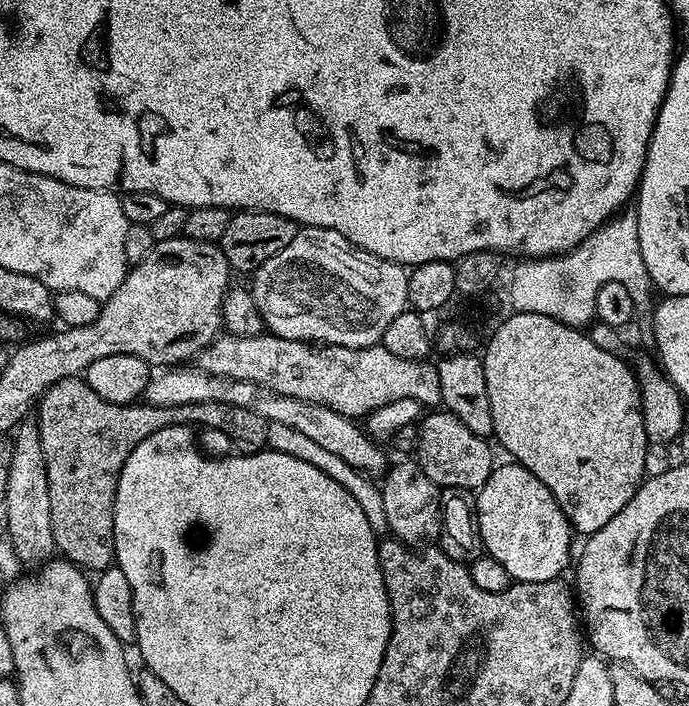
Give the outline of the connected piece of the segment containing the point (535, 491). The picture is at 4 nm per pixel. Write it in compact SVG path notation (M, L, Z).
M515 462L497 463L490 478L476 492L476 521L487 555L506 566L513 581L546 582L555 580L568 564L574 529L558 506L554 494Z

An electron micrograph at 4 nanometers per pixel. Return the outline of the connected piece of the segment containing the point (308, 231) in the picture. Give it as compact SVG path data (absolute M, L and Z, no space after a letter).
M301 227L297 231L294 242L290 242L290 246L284 247L283 250L278 250L278 254L274 254L274 258L266 258L266 262L262 262L262 266L251 273L250 280L252 280L250 291L264 319L265 329L273 336L281 336L287 340L303 340L316 346L337 344L343 348L371 348L379 345L382 334L386 334L386 326L390 326L390 321L398 318L398 314L402 314L409 307L408 272L405 265L378 258L374 254L354 246L342 234L338 234L329 228Z

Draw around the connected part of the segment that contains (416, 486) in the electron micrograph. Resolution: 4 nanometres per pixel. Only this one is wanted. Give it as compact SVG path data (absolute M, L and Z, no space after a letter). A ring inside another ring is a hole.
M404 458L400 461L401 464L393 463L382 477L382 483L379 485L382 507L386 510L388 532L409 546L420 546L439 537L442 515L440 489L434 482L430 482L430 478L426 478L415 459Z

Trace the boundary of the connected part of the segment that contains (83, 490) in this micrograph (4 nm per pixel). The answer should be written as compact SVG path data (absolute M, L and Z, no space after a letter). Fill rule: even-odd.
M80 376L54 382L40 397L38 412L39 408L40 441L50 490L50 526L56 552L92 574L113 567L116 559L114 502L118 478L138 442L163 428L195 426L221 432L244 454L268 448L269 423L254 414L254 410L230 406L226 402L194 402L186 406L154 406L147 402L115 404L98 398Z

